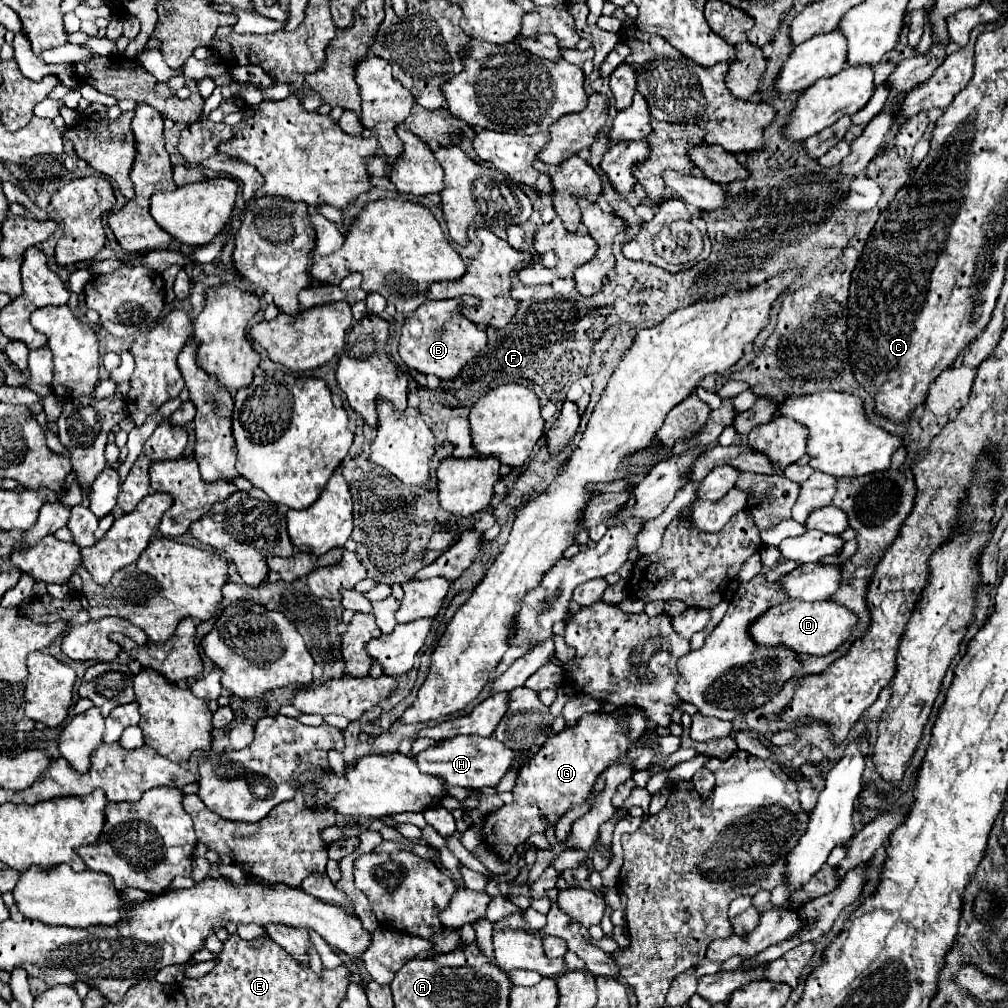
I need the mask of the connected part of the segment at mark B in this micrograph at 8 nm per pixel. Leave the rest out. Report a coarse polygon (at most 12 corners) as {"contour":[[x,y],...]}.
{"contour":[[478,298],[428,300],[400,334],[404,364],[454,380],[486,346]]}

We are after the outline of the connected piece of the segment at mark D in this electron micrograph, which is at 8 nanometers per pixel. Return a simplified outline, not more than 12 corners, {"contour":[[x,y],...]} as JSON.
{"contour":[[790,600],[762,614],[750,634],[826,656],[858,630],[834,604]]}

